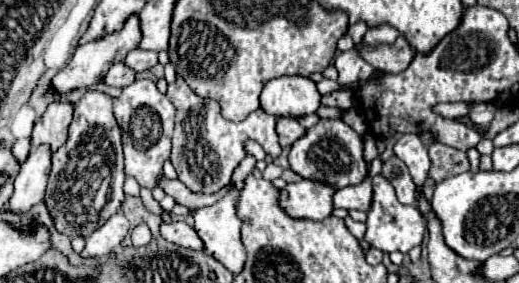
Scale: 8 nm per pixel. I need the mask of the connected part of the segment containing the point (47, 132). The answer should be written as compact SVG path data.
M51 103L43 117L35 123L31 145L49 145L51 153L57 151L67 141L67 127L73 117L73 105L71 103Z

